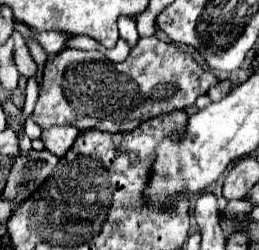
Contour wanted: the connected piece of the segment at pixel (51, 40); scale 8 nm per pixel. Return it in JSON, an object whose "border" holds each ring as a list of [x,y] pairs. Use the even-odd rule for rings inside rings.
{"border":[[[46,31],[46,33],[36,33],[34,35],[34,41],[38,41],[48,55],[54,55],[58,53],[60,49],[64,49],[64,43],[68,41],[70,37],[66,37],[64,33],[54,33],[54,31]]]}

